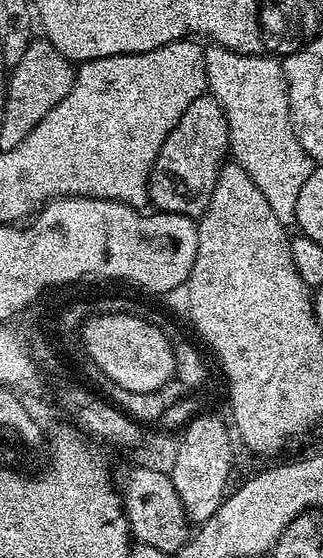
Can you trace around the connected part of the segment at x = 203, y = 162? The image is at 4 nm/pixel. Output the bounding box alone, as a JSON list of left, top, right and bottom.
[147,93,229,217]

